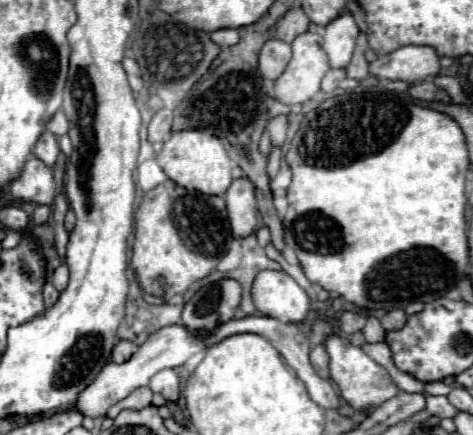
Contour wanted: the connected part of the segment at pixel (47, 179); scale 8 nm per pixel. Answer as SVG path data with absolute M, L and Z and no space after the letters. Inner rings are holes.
M28 159L22 175L10 185L12 197L38 203L38 205L52 205L56 195L56 183L52 177L52 169L48 169L40 159Z

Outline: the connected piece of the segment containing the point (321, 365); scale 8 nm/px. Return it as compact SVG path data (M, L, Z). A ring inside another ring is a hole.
M316 345L314 349L310 349L310 363L314 367L314 371L318 371L318 375L322 375L324 379L328 379L328 361L330 357L326 355L326 349L322 345Z

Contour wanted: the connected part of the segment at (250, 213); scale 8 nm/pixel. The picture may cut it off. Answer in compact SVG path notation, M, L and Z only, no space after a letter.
M246 177L236 179L228 187L224 197L226 197L232 235L238 239L252 235L258 225L258 211L256 211L256 197L252 183Z

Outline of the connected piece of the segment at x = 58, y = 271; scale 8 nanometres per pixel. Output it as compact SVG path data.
M60 265L60 267L54 269L52 285L54 285L58 291L64 291L64 289L66 289L66 283L68 283L68 267L66 267L66 265Z

